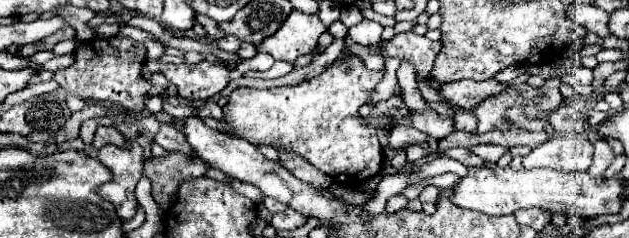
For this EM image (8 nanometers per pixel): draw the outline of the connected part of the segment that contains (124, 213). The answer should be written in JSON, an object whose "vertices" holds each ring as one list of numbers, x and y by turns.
{"vertices":[[127,142,131,148,117,148,117,146,105,146,99,150,97,160,107,166,113,174,113,180,103,184,97,192,103,200,111,202,115,206,115,212,119,218,129,220,137,212,137,198,135,198,135,186,141,178,143,168,143,156,141,146,137,142]]}

